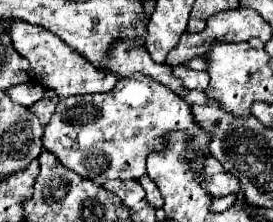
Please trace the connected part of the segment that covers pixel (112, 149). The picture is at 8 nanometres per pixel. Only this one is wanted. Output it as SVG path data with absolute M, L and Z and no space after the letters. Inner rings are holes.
M136 74L120 78L112 92L92 94L92 96L70 96L60 98L56 112L48 126L44 128L42 144L50 150L68 170L84 176L96 184L106 180L138 180L144 174L144 160L152 150L164 150L166 136L176 130L188 130L188 152L202 150L202 156L196 162L202 166L200 172L192 172L200 186L216 198L238 192L240 184L232 172L226 172L222 164L210 154L210 138L204 128L198 128L192 118L192 108L182 96L176 96L168 86Z

